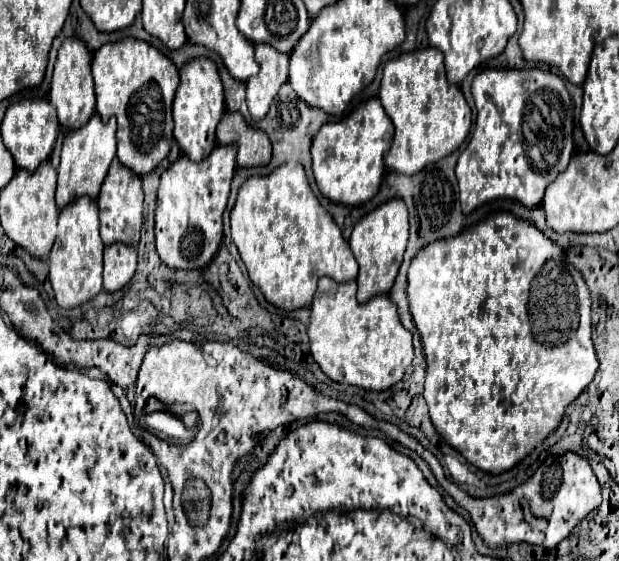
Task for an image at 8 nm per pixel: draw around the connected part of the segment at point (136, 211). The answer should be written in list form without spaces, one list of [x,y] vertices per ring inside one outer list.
[[[113,159],[113,165],[103,181],[101,193],[97,197],[99,205],[99,219],[101,219],[101,239],[105,245],[111,243],[125,243],[125,245],[137,245],[143,225],[143,189],[141,189],[141,177],[133,173],[133,169],[121,165],[117,159]]]

